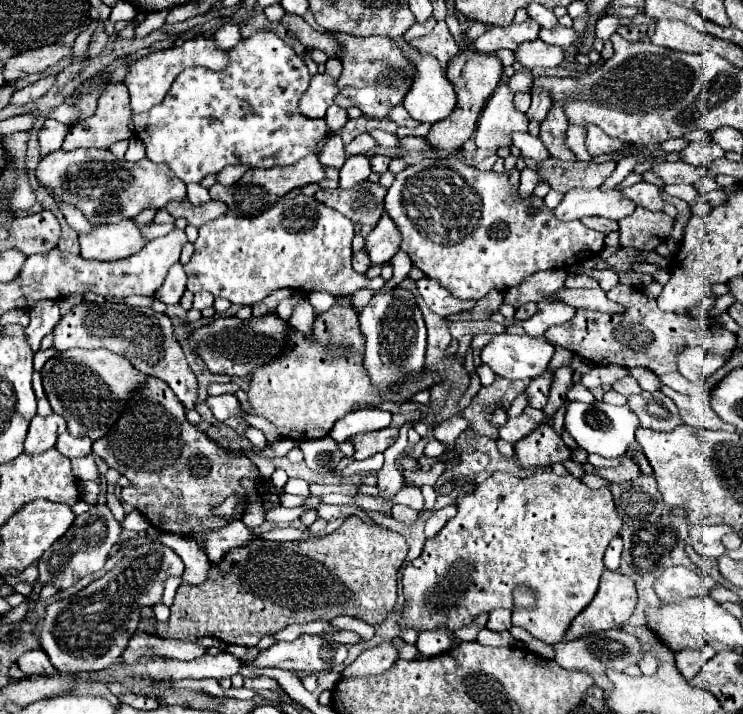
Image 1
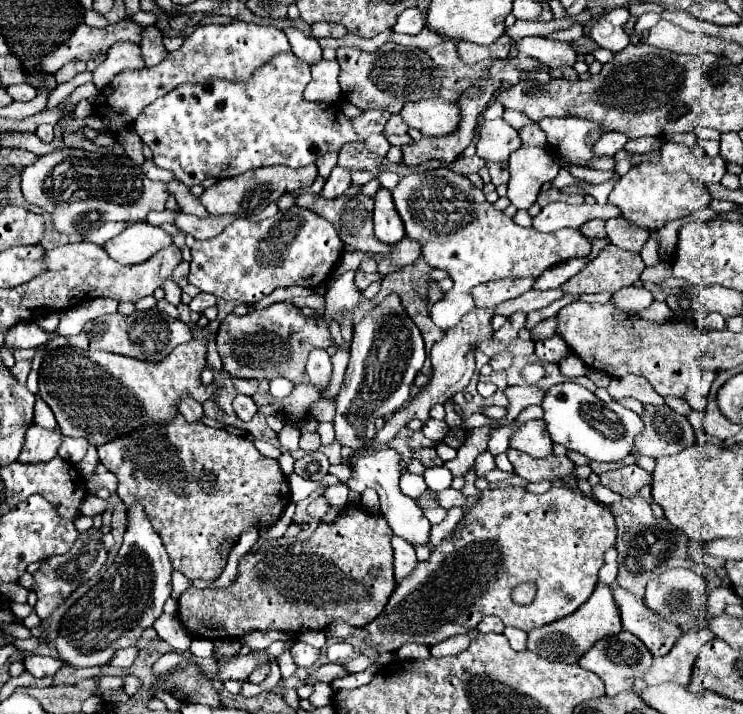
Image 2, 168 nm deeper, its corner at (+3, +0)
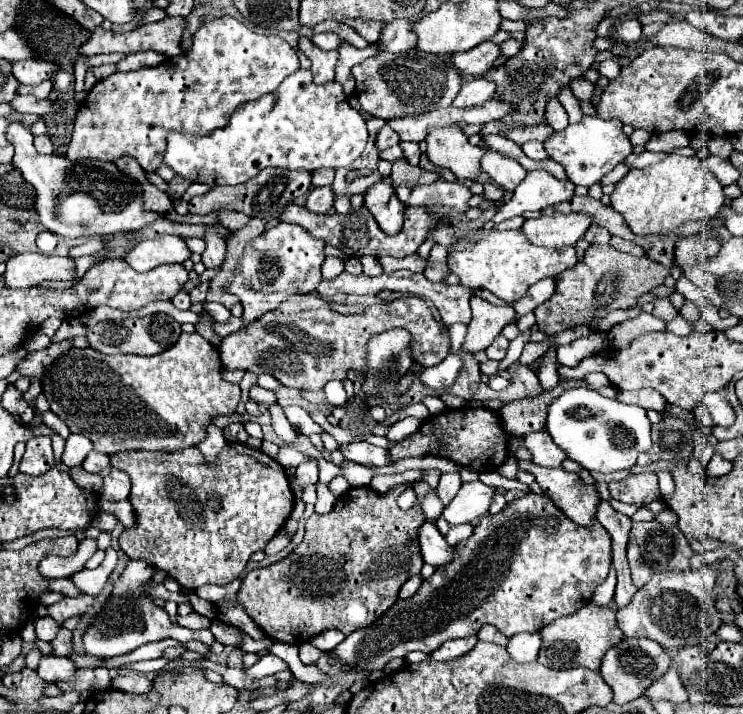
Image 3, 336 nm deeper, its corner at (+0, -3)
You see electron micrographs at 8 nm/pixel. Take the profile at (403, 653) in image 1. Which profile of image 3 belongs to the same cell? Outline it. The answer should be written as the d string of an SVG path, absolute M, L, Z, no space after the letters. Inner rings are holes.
M268 653L268 655L264 655L256 665L252 665L252 667L246 669L246 677L248 677L248 681L252 683L252 681L258 681L258 679L262 679L262 677L274 675L274 673L278 673L278 671L288 671L288 669L290 669L290 667L288 667L286 661L282 661L280 657Z

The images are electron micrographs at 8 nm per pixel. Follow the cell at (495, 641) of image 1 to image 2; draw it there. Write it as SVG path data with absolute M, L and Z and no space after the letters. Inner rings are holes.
M505 628L503 632L509 640L509 644L515 648L515 650L525 650L527 648L527 634L523 630L517 630L517 628Z

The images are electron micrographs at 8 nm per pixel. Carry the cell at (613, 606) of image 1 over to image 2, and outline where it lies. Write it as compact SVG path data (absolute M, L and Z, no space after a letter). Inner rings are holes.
M597 584L591 598L581 608L577 608L577 612L573 612L573 616L567 616L565 620L557 620L557 624L547 624L545 628L531 630L527 648L553 662L577 662L597 640L619 634L621 630L623 630L621 616L619 616L617 604L613 600L611 588L605 584Z

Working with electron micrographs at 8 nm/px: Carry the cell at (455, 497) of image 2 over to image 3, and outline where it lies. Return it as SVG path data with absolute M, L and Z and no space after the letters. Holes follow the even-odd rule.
M480 479L472 483L462 483L456 497L446 505L442 517L448 519L450 525L476 523L480 517L488 513L492 495L494 487L484 485Z

